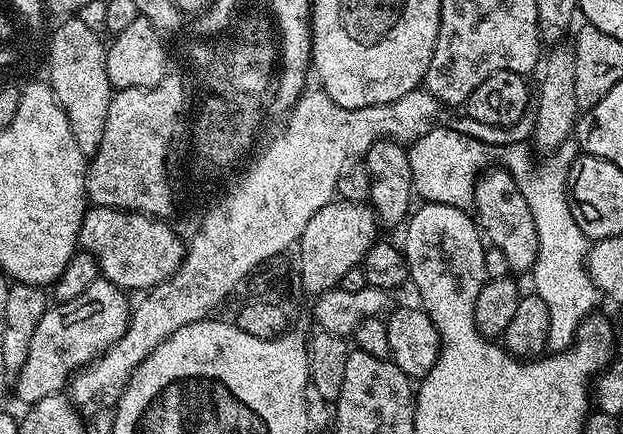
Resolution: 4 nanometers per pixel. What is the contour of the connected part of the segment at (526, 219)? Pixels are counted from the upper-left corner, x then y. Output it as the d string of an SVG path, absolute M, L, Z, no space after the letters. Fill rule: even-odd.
M506 169L491 170L484 170L475 181L473 211L477 216L477 226L490 246L499 247L501 253L505 253L505 261L509 261L512 272L530 272L537 261L538 237L529 201L525 201L517 181Z

